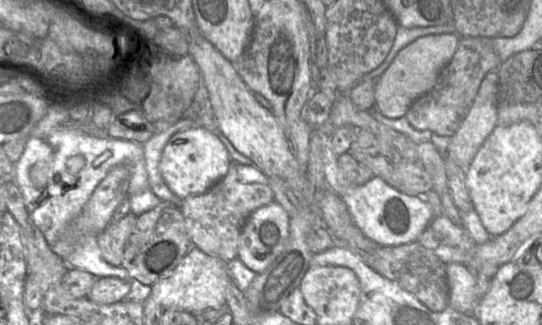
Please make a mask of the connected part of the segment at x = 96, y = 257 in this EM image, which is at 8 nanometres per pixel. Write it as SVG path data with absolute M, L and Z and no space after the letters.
M83 237L78 247L66 258L66 263L71 268L94 275L97 279L116 277L130 280L129 274L123 267L115 267L105 261L98 246L97 237Z

